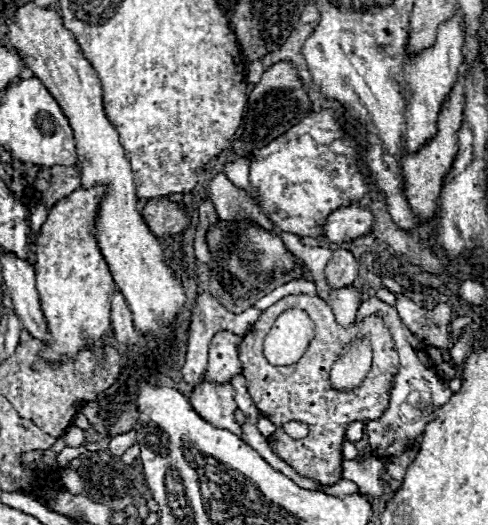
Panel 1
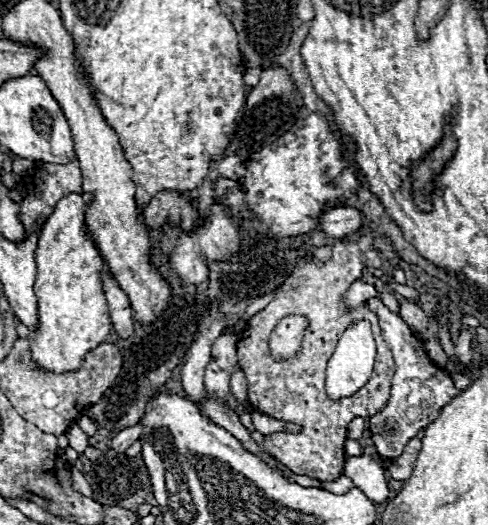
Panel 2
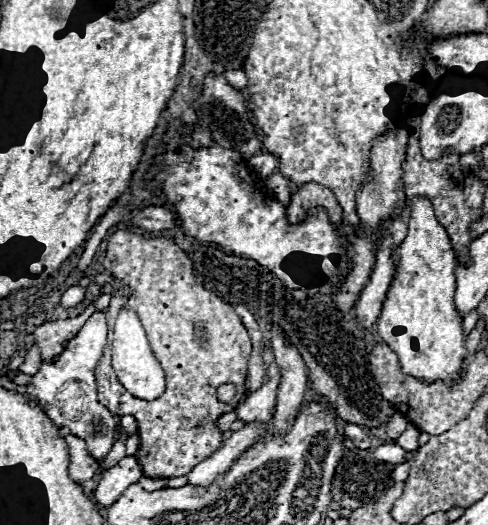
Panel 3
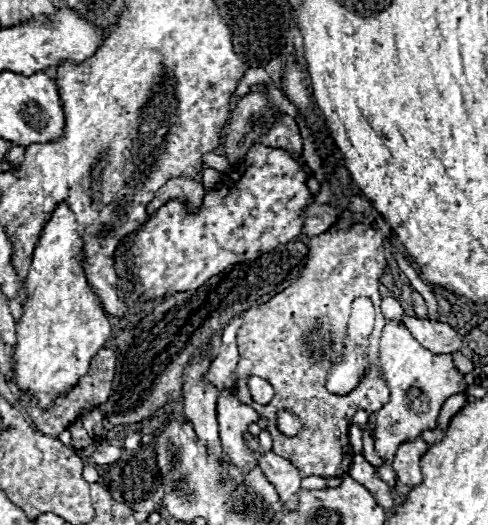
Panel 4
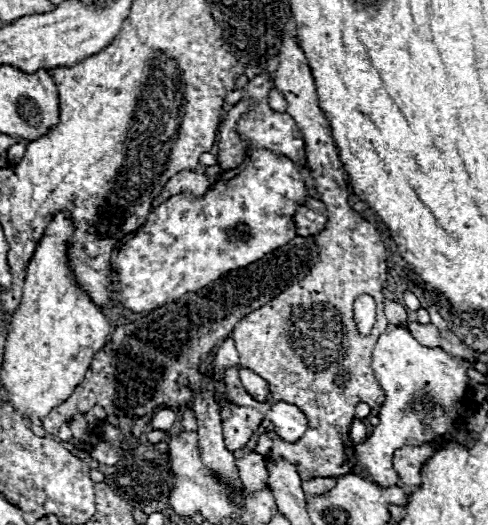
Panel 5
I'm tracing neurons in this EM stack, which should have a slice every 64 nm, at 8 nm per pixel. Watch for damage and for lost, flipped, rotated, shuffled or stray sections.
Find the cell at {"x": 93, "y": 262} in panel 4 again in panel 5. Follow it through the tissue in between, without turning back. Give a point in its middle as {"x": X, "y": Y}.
{"x": 132, "y": 118}

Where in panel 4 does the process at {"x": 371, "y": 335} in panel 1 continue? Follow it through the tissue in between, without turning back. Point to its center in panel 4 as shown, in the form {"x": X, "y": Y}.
{"x": 292, "y": 341}

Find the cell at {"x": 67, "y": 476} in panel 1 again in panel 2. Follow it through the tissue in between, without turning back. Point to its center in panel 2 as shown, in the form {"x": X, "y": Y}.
{"x": 79, "y": 481}

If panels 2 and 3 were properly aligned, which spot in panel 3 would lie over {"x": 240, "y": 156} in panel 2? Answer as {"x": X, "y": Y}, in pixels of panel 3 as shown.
{"x": 247, "y": 156}

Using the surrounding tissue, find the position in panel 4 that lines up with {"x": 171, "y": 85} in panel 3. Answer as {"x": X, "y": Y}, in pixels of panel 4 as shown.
{"x": 316, "y": 85}

